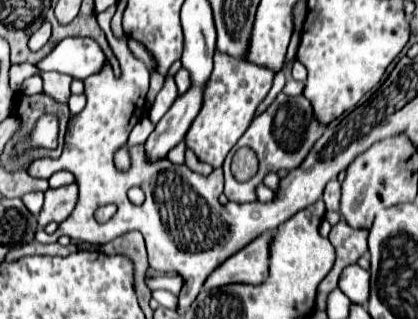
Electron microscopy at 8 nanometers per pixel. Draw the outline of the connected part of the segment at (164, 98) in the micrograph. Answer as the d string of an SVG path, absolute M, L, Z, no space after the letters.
M165 76L165 86L161 88L161 92L157 94L155 98L155 104L149 108L149 120L153 124L157 124L161 120L161 116L169 110L169 106L175 102L177 98L177 86L175 86L175 80L173 76Z

